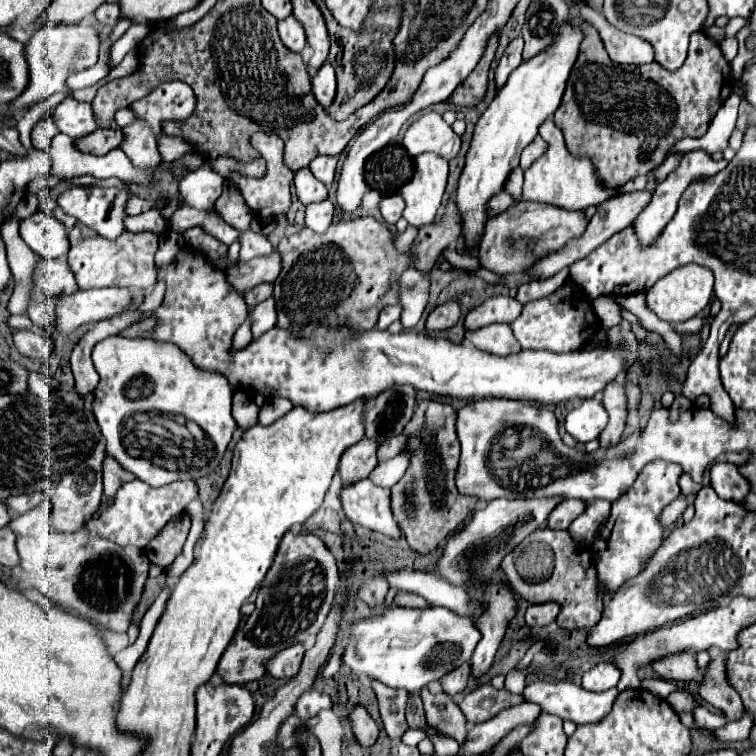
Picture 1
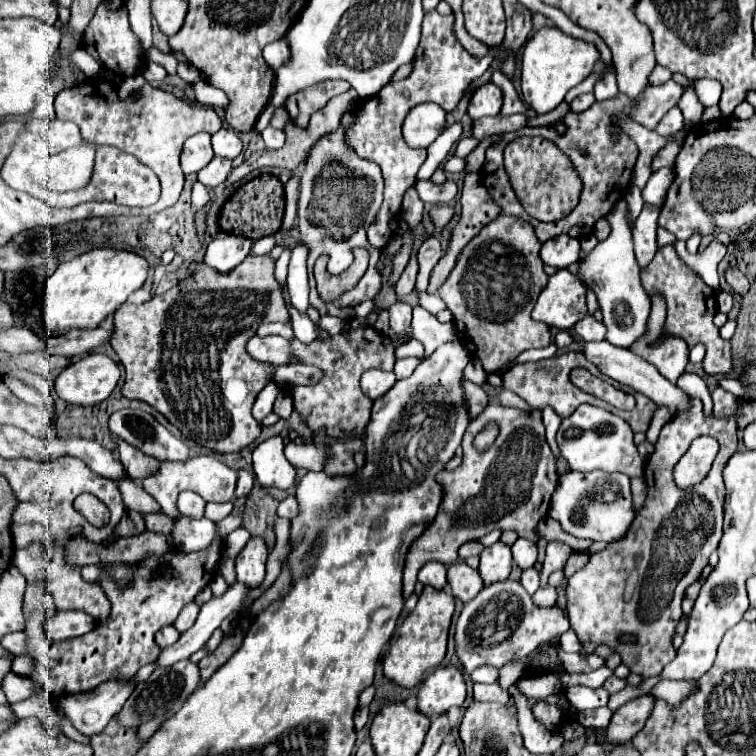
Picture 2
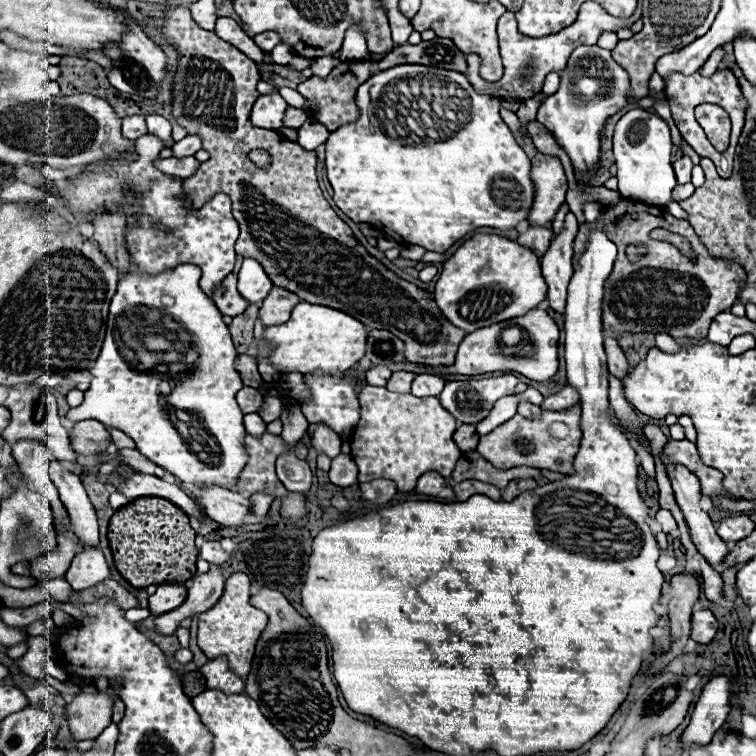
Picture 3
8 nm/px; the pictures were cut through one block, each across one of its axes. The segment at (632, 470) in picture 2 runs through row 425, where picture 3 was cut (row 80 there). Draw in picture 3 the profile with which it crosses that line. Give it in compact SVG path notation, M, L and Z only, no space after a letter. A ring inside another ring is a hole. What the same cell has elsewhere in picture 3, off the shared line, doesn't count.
M578 46L570 56L568 66L560 72L558 92L542 102L536 120L542 122L564 148L574 170L594 170L600 154L598 136L602 124L628 104L628 94L628 74L610 58L610 50L600 46Z

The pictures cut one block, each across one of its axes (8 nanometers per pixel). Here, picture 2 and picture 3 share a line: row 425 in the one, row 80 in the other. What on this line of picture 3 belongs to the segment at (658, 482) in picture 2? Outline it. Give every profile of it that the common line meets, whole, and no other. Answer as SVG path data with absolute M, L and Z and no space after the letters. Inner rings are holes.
M698 72L692 74L692 76L684 76L684 74L672 74L672 78L664 78L666 80L666 100L670 104L670 110L672 110L672 118L678 126L678 130L682 132L684 140L702 156L702 158L710 158L716 168L718 168L718 174L722 178L730 178L732 174L732 160L734 160L734 148L738 144L738 138L740 138L740 132L742 132L742 126L744 126L744 116L746 116L746 108L748 108L748 102L746 98L742 96L742 90L734 78L732 72L716 72L714 76L710 78L702 78ZM704 102L712 102L712 104L718 104L722 106L728 114L730 114L730 120L732 120L732 136L730 136L730 146L726 152L716 152L716 148L708 142L704 130L700 128L700 124L696 122L694 118L694 108L698 104L704 104Z

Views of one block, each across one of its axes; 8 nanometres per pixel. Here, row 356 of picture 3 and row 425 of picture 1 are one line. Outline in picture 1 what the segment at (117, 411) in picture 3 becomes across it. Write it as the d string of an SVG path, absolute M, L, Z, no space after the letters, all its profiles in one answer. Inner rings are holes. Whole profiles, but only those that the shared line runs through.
M112 336L96 344L92 352L92 360L96 366L96 372L100 374L100 382L96 390L92 392L94 402L94 418L100 426L100 432L106 440L106 454L116 458L124 470L132 472L136 478L150 486L166 486L178 480L198 480L202 476L208 476L214 472L232 440L232 432L236 428L236 422L232 418L232 386L230 382L216 372L206 372L202 368L192 366L192 360L178 348L168 342L158 342L158 340L130 340L130 338L120 338ZM160 416L174 416L174 438L160 438L152 432L148 432L142 426L142 420L150 420ZM190 422L196 424L202 432L204 438L194 438L190 434Z

